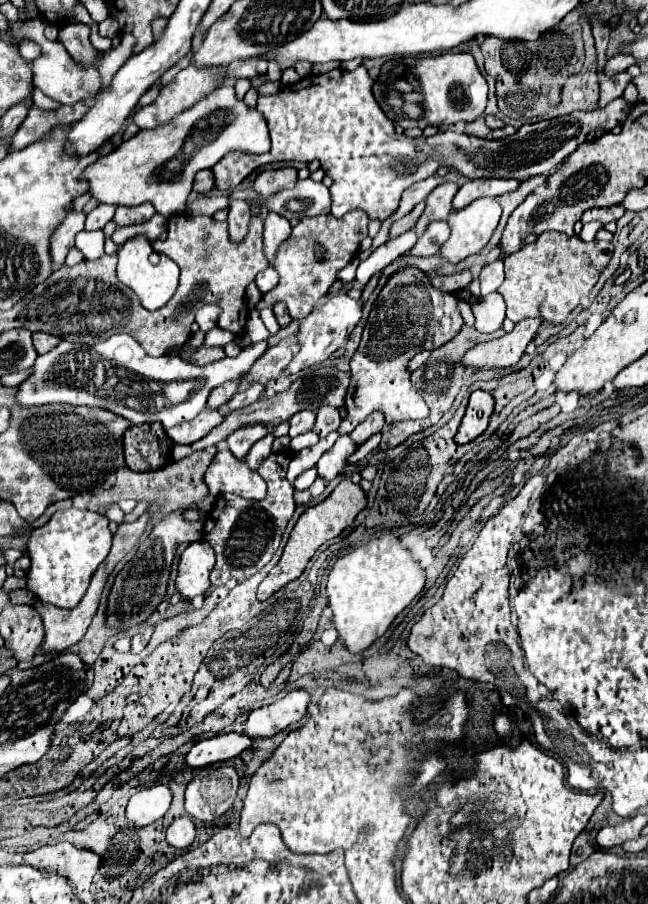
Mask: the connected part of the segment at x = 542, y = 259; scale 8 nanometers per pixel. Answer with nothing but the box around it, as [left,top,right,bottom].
[498,233,612,325]

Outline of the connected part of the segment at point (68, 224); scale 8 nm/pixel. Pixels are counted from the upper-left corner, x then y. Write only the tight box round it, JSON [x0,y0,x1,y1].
[50,211,86,269]

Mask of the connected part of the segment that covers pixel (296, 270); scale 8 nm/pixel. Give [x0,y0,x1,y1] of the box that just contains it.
[264,209,368,319]

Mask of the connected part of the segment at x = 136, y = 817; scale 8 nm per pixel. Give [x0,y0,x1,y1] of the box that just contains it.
[126,785,172,827]

